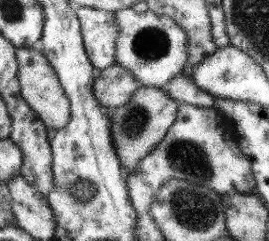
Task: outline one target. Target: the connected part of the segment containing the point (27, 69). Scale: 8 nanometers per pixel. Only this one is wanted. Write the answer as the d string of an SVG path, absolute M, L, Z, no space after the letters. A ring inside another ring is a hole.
M23 47L16 50L16 58L18 64L18 80L21 88L21 96L25 102L34 110L36 116L49 129L61 130L67 127L70 118L70 102L65 95L64 89L53 71L53 67L49 65L49 61L42 54L40 48L32 47L25 49Z

